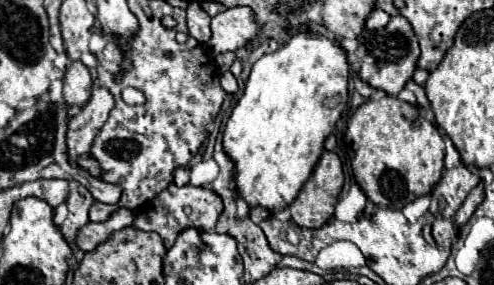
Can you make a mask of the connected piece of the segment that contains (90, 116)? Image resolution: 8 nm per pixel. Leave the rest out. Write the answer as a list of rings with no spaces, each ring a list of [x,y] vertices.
[[[95,85],[93,95],[87,101],[87,105],[83,105],[79,115],[69,121],[67,149],[73,149],[77,153],[77,157],[89,153],[91,143],[93,143],[95,135],[99,133],[99,129],[103,127],[103,123],[107,121],[113,105],[115,103],[113,103],[111,93],[107,89]]]

